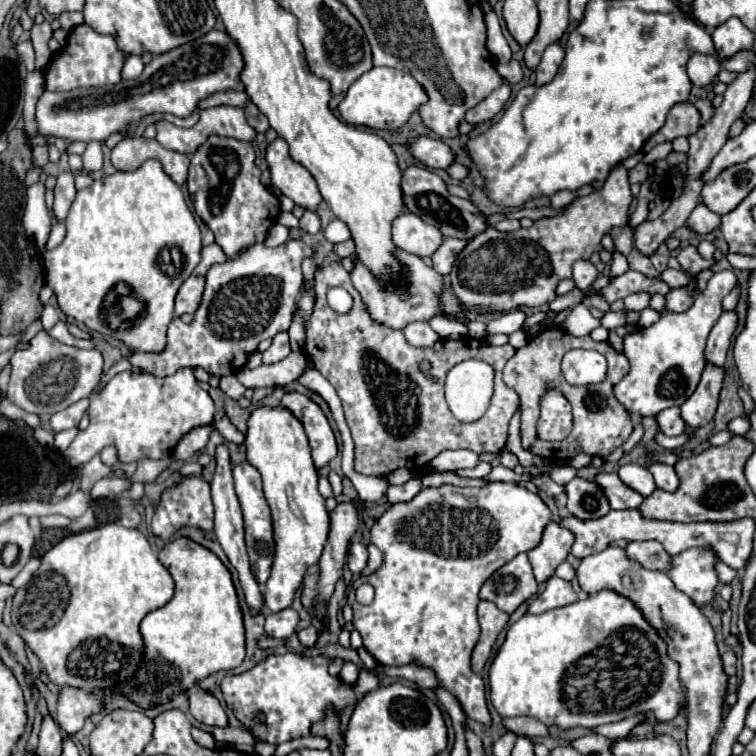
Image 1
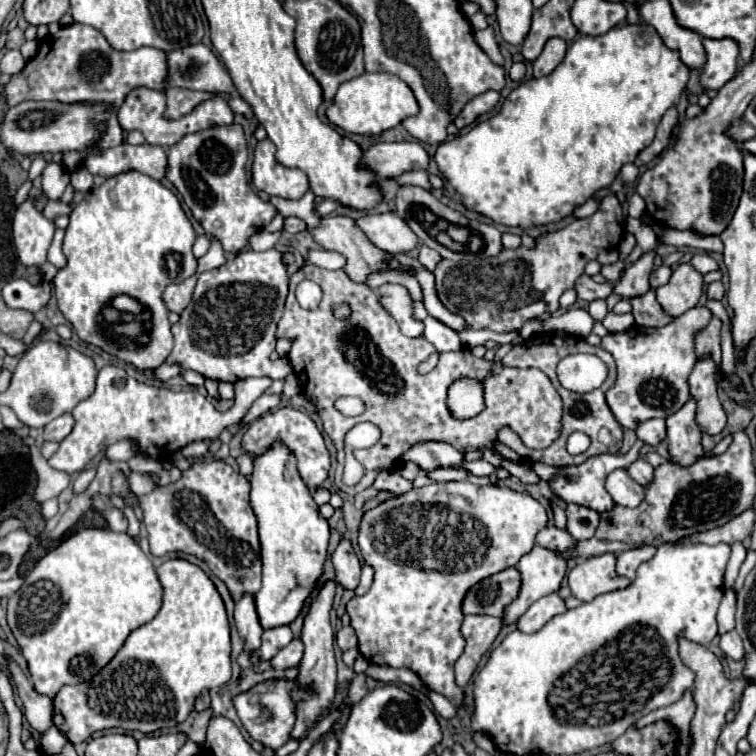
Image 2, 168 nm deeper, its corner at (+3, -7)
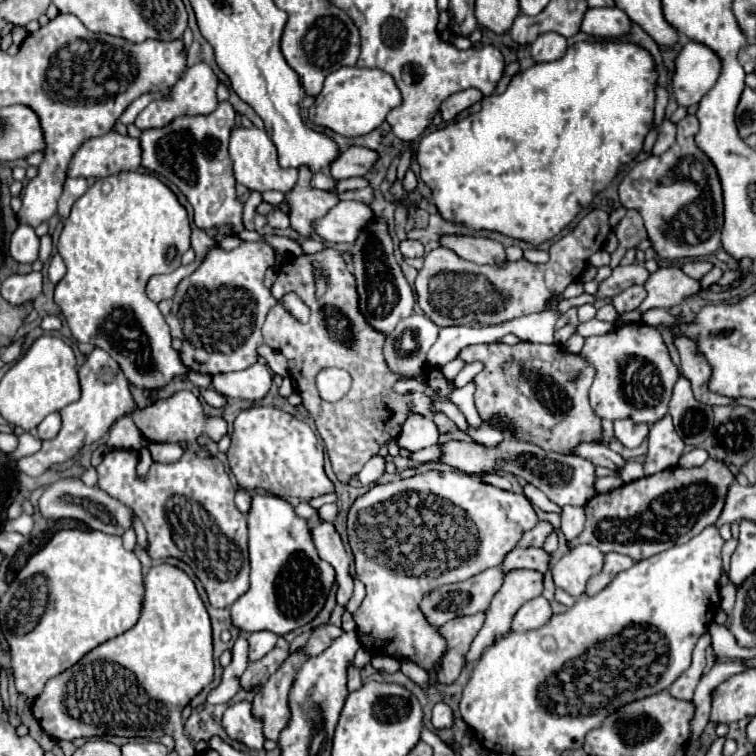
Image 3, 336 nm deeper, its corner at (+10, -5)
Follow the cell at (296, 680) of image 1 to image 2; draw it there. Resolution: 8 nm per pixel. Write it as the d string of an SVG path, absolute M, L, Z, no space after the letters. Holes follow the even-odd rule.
M269 680L269 682L261 682L255 688L251 688L245 694L239 694L233 704L237 710L237 716L241 720L241 724L245 726L245 730L251 734L253 740L261 742L267 748L277 750L279 746L283 746L289 740L289 734L293 730L295 724L295 704L289 696L293 688L293 682L289 680Z

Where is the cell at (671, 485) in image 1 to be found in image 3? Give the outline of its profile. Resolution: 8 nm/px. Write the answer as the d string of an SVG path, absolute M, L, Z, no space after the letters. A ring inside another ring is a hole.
M582 444L578 446L578 450L574 452L590 462L594 462L596 466L604 466L604 468L610 468L610 470L622 470L626 466L626 460L618 454L618 452L612 452L606 444Z

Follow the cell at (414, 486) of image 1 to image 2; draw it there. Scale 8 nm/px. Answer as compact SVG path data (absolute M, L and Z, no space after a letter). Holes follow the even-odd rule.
M387 468L385 472L379 472L375 482L373 482L373 488L375 490L389 490L391 494L399 496L399 494L405 494L413 488L413 484L409 480L405 480L399 470L395 468Z

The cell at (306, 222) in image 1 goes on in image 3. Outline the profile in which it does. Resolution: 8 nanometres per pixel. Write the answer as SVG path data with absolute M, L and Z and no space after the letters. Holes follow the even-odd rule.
M280 210L268 214L266 218L268 218L268 224L270 224L272 228L280 228L280 230L284 230L284 228L290 226L290 218L288 218L288 214L284 214L284 212L280 212Z

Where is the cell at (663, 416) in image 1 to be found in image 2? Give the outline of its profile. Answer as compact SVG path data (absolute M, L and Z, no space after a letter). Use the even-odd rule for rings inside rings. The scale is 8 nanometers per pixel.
M663 418L645 420L645 422L637 424L635 434L637 434L637 438L639 438L643 444L655 446L655 444L659 444L661 440L665 440L665 420L663 420Z

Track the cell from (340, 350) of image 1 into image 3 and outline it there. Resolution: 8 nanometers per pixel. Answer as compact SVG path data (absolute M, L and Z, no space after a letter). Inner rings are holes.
M328 248L328 250L322 250L318 254L306 254L306 256L300 256L300 258L288 258L286 264L278 270L278 278L276 282L272 284L272 294L274 298L278 300L276 306L270 310L270 314L266 316L266 322L264 322L264 328L262 328L262 336L264 336L264 342L274 348L274 350L280 350L286 360L288 360L288 366L290 366L290 378L294 378L296 382L296 392L300 394L302 398L302 406L314 416L316 420L316 428L322 436L322 440L326 442L326 450L328 450L328 456L330 456L330 462L332 462L332 468L334 468L334 474L338 478L338 482L342 484L348 484L352 480L352 476L356 476L364 464L376 456L380 452L382 446L388 446L392 440L396 440L402 432L402 424L406 422L406 418L410 414L420 414L424 418L432 418L436 416L440 410L436 410L434 402L444 402L448 400L448 396L456 390L452 380L448 380L440 368L436 366L426 366L426 370L418 376L420 382L424 382L428 388L432 388L434 396L428 396L424 392L410 392L410 394L396 394L394 392L394 384L398 380L402 380L402 374L396 374L388 368L386 364L386 358L384 358L384 342L386 342L386 334L378 332L376 328L372 328L368 324L368 320L362 316L360 312L360 306L358 306L358 292L356 292L356 278L354 274L348 270L348 266L344 264L344 260L340 258L340 252L334 250L334 248ZM314 262L320 264L322 268L322 276L328 280L328 288L326 292L320 296L320 298L314 298L314 290L316 290L316 268L314 268ZM288 292L294 292L298 294L298 298L310 308L310 320L308 322L300 322L296 320L282 304L282 298L288 294ZM326 368L342 368L346 370L350 376L352 376L352 388L348 390L346 396L342 396L342 400L338 402L324 402L318 394L318 388L316 388L316 376L318 372L326 370Z

